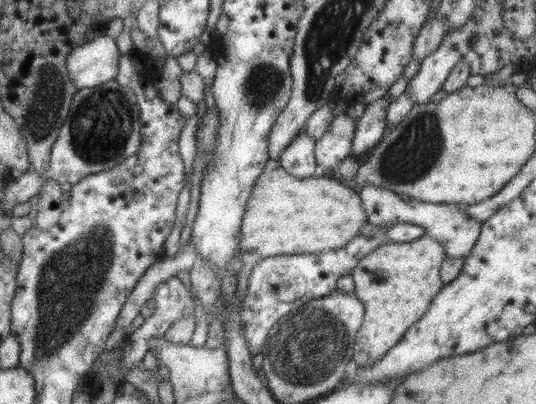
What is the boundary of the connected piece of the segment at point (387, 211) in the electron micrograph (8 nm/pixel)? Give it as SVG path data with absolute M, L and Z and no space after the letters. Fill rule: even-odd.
M366 185L359 191L362 208L367 215L368 223L375 225L377 229L387 229L395 223L414 224L425 230L425 234L438 241L444 249L446 257L465 257L470 251L480 234L482 223L467 217L462 207L456 204L425 203L410 199L403 201L396 193Z

